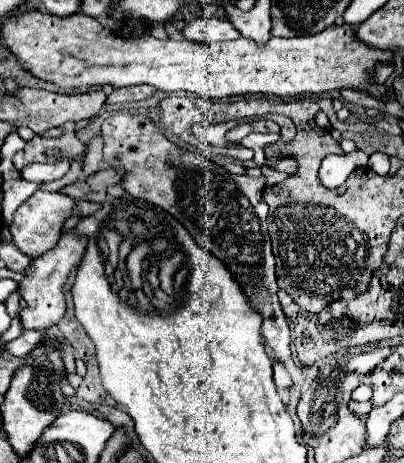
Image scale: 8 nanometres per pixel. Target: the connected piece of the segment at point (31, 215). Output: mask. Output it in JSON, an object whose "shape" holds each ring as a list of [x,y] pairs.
{"shape":[[[36,192],[16,210],[16,246],[22,254],[30,258],[40,258],[52,250],[60,240],[60,230],[64,220],[72,214],[74,200],[60,192]]]}

